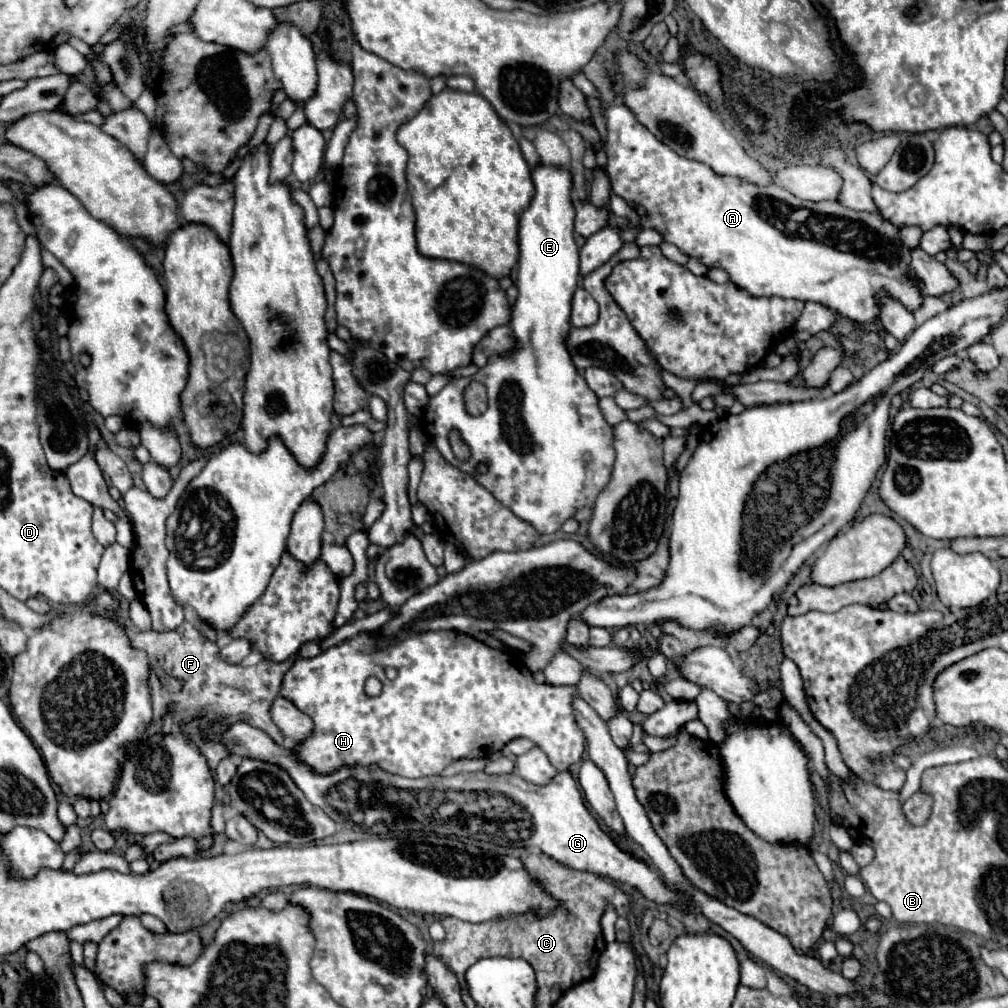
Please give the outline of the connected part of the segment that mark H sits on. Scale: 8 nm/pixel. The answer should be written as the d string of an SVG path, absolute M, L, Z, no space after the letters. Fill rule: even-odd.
M438 630L438 632L424 632L416 638L408 638L404 642L398 642L394 646L388 646L386 650L376 650L374 648L374 638L364 632L360 636L356 636L354 640L348 640L344 642L342 646L334 646L318 656L314 656L312 660L296 660L294 666L288 670L288 674L284 676L284 684L282 684L282 694L284 698L288 698L290 702L294 702L304 714L308 714L314 722L314 730L308 738L304 738L302 742L292 742L292 750L296 754L296 760L300 760L302 764L306 764L308 768L312 768L316 774L332 774L344 766L352 766L352 764L362 764L366 768L372 768L372 766L378 766L380 770L384 772L390 772L390 774L398 774L398 776L404 776L404 778L422 778L422 776L434 776L434 774L440 774L448 764L456 762L456 760L462 760L462 758L488 758L492 756L494 752L502 750L510 740L514 738L528 738L532 740L538 748L544 750L544 754L548 756L550 764L562 772L562 770L568 770L572 764L580 762L582 760L582 754L584 754L584 734L582 730L576 726L576 720L572 716L572 698L578 694L576 692L576 686L550 686L550 684L536 684L534 678L532 678L532 672L522 664L520 658L508 654L508 652L502 652L502 650L496 650L496 648L490 648L486 646L484 642L478 642L474 640L472 636L468 634L462 634L462 632L454 632L454 630ZM386 668L394 668L398 674L394 680L386 678L384 670ZM368 676L376 676L380 682L382 682L382 692L378 696L368 696L364 692L364 682Z

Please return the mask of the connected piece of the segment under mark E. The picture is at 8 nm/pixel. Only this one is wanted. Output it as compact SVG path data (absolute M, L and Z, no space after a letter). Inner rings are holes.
M540 162L530 170L534 182L534 196L528 208L520 214L518 224L518 300L512 308L510 328L516 338L518 350L510 356L494 356L480 368L474 380L482 382L488 390L486 412L472 416L464 406L464 388L472 382L462 378L452 378L436 396L430 398L424 422L430 442L440 450L444 460L462 472L474 474L474 478L492 492L504 506L508 506L518 518L530 522L540 534L550 534L560 530L560 526L574 516L582 506L594 506L596 496L610 480L614 450L612 450L612 428L604 422L596 394L586 386L584 378L576 372L568 350L564 348L566 332L570 330L570 300L578 284L578 246L574 242L574 206L572 206L572 174L562 166L552 166ZM458 428L462 438L472 450L468 462L456 460L452 454L448 432ZM488 464L488 472L478 474L476 466Z

